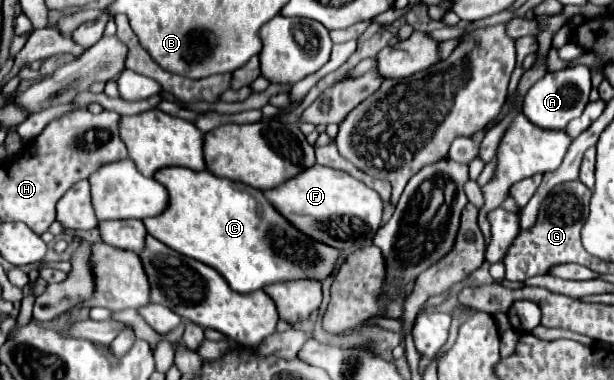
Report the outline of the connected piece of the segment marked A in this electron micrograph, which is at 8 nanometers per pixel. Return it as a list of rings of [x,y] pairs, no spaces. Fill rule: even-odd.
[[[576,65],[562,71],[550,71],[546,73],[536,85],[530,87],[530,91],[524,97],[524,115],[538,127],[544,129],[564,129],[572,119],[580,117],[590,95],[592,83],[590,83],[590,69],[584,65]]]

